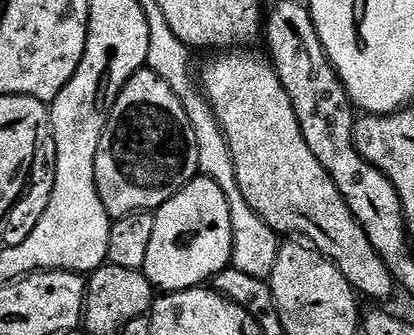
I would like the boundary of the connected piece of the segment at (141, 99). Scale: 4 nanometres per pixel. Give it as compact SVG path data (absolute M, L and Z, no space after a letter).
M146 69L138 71L115 98L107 113L101 145L97 145L95 184L101 205L105 205L112 220L134 211L155 211L198 175L197 137L193 137L193 125L189 125L189 117L181 101L177 101L177 93L173 93L173 89L169 89L169 85L165 85L157 73Z

